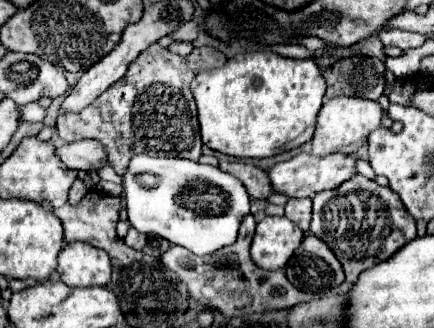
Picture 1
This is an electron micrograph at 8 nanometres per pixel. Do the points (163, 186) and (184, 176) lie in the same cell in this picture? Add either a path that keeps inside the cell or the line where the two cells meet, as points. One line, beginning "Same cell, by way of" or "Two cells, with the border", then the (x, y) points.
Same cell, by way of (174, 180)

